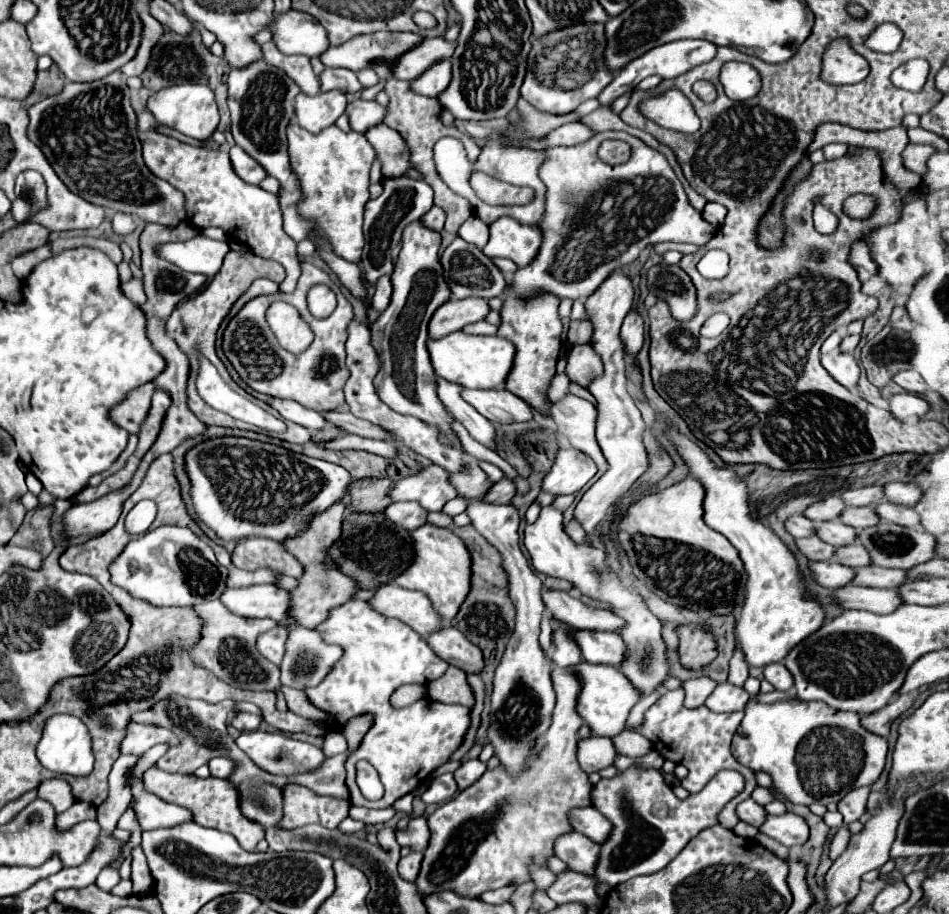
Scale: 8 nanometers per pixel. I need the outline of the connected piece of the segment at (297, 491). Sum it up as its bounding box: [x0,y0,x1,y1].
[184,436,352,542]

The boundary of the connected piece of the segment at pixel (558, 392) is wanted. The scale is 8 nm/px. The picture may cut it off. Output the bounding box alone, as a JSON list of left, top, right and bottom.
[548,373,570,402]

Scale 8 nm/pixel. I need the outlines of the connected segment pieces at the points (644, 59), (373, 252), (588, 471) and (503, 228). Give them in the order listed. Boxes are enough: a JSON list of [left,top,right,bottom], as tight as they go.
[[598,40,716,106],[362,178,432,284],[542,448,596,494],[484,218,542,270]]

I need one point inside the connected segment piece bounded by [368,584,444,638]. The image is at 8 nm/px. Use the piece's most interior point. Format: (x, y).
(413, 608)

